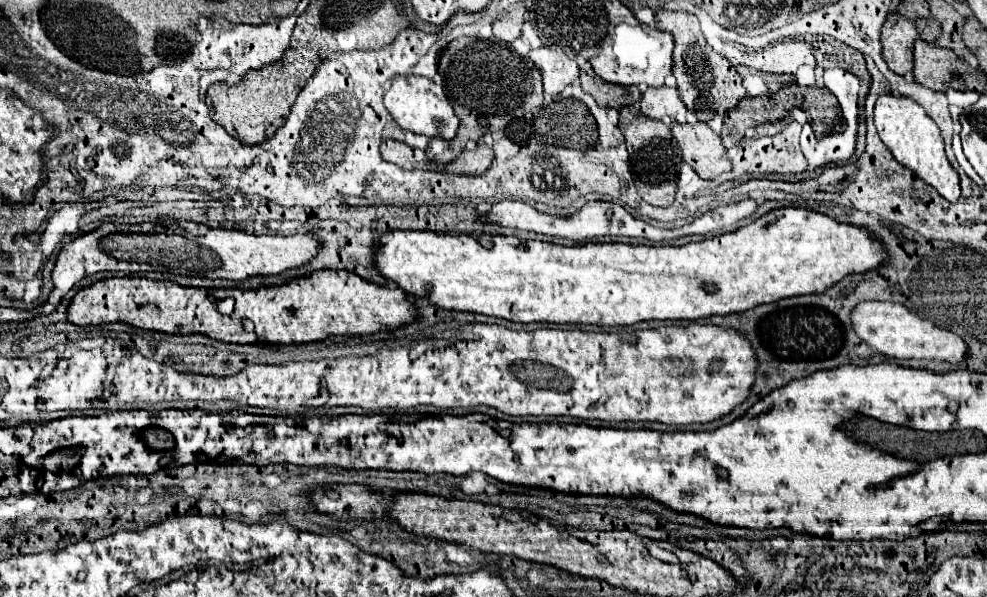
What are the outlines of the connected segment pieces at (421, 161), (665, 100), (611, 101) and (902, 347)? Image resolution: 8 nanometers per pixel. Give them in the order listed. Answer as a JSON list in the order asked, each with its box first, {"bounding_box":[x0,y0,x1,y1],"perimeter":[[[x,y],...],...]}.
[{"bounding_box":[381,140,427,170],"perimeter":[[[383,140],[381,144],[381,156],[387,162],[393,162],[405,170],[413,170],[413,168],[427,168],[427,158],[423,156],[421,150],[407,146],[405,142],[399,140]]]},{"bounding_box":[641,86,687,124],"perimeter":[[[667,86],[647,88],[643,92],[641,112],[649,118],[655,118],[655,120],[663,120],[663,118],[669,116],[669,118],[673,118],[681,124],[685,122],[685,116],[687,116],[687,108],[681,102],[679,90],[677,88],[667,88]]]},{"bounding_box":[581,62,641,108],"perimeter":[[[589,62],[581,66],[581,86],[585,92],[589,92],[595,102],[603,108],[623,108],[635,104],[641,94],[637,86],[619,86],[619,84],[607,84],[605,80],[597,78]]]},{"bounding_box":[851,302,965,362],"perimeter":[[[859,302],[851,310],[851,322],[857,330],[857,336],[867,342],[873,350],[893,356],[893,358],[935,358],[935,360],[947,360],[947,362],[961,362],[965,358],[965,342],[943,328],[937,328],[935,324],[921,320],[919,316],[911,314],[903,304],[895,302]]]}]

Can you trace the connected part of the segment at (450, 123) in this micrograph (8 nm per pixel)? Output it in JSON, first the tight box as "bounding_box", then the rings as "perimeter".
{"bounding_box":[385,76,459,140],"perimeter":[[[395,76],[391,88],[385,92],[385,108],[393,116],[393,120],[403,128],[415,134],[425,134],[429,138],[441,136],[451,140],[459,128],[459,118],[453,114],[453,108],[443,92],[443,86],[435,84],[423,76]]]}

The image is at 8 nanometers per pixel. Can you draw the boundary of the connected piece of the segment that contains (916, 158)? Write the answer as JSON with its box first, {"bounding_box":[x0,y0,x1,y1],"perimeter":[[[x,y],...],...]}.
{"bounding_box":[875,94,959,202],"perimeter":[[[881,94],[875,102],[875,126],[879,132],[879,138],[885,142],[885,146],[891,150],[895,160],[909,170],[913,170],[921,180],[931,184],[945,200],[957,202],[959,200],[959,174],[949,164],[945,150],[943,150],[943,138],[939,134],[937,124],[927,116],[927,112],[913,102],[913,98],[895,96],[895,94]]]}

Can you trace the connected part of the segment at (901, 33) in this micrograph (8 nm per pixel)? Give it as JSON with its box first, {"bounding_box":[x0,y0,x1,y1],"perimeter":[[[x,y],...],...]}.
{"bounding_box":[881,12,917,76],"perimeter":[[[891,12],[881,28],[881,44],[885,62],[899,76],[905,76],[913,68],[915,38],[917,38],[915,22],[897,12]]]}

